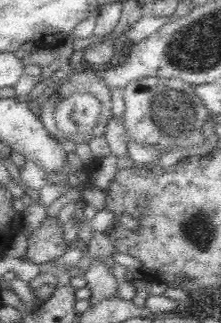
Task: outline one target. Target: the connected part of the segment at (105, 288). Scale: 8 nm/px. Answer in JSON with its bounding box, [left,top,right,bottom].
[82,260,120,305]

